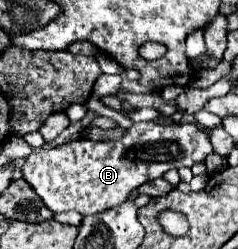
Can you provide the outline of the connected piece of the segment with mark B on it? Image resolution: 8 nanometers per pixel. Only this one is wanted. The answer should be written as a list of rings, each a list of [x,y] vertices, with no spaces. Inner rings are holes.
[[[139,122],[125,130],[123,138],[119,140],[99,140],[93,142],[89,138],[79,138],[67,144],[61,144],[57,148],[49,150],[33,150],[31,156],[23,164],[23,176],[33,186],[33,190],[41,196],[47,208],[53,212],[67,212],[75,210],[83,216],[87,214],[99,214],[105,212],[129,198],[129,194],[139,188],[141,184],[161,178],[171,168],[191,168],[197,162],[203,162],[207,154],[213,152],[213,146],[209,138],[203,134],[203,130],[197,124],[191,122],[179,122],[179,124],[157,124],[157,122]]]

